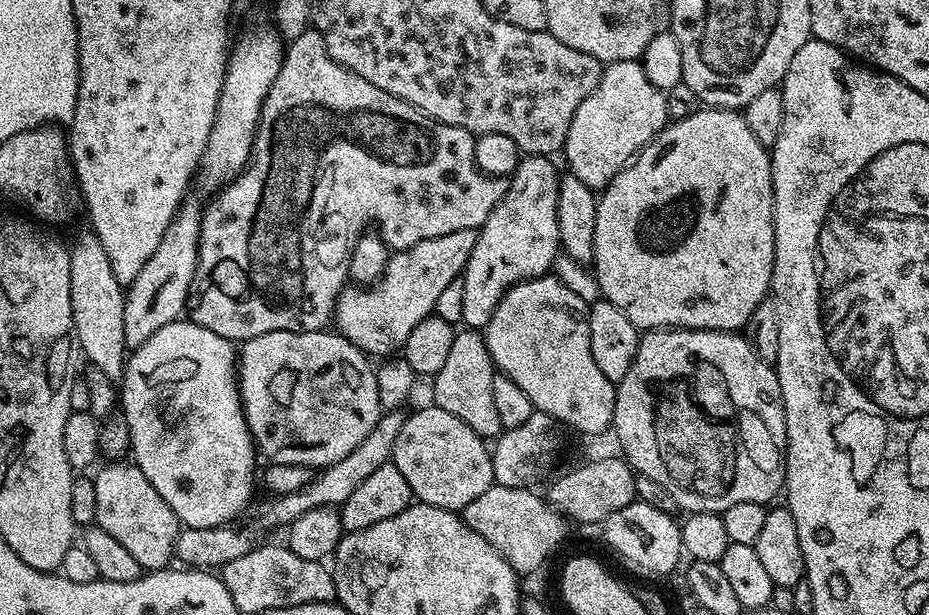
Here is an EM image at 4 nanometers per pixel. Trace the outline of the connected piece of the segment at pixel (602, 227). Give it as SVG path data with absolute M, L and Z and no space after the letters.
M700 106L689 114L688 117L673 119L655 138L641 150L640 155L632 161L628 167L620 171L607 188L599 193L596 202L596 217L594 218L594 275L596 284L600 288L600 296L605 300L614 302L614 306L618 306L618 310L622 310L622 314L626 314L626 318L630 318L630 322L634 322L634 326L641 330L659 330L662 328L705 328L706 330L718 330L719 332L734 332L743 329L747 325L750 314L754 314L754 310L758 310L758 302L762 302L768 295L772 286L772 267L774 266L774 258L776 257L776 247L774 246L774 222L772 221L772 207L774 206L774 194L772 193L772 157L769 149L762 146L762 142L758 142L758 138L754 138L754 134L750 131L750 126L746 126L743 115L739 111L730 108L713 108L711 106Z

